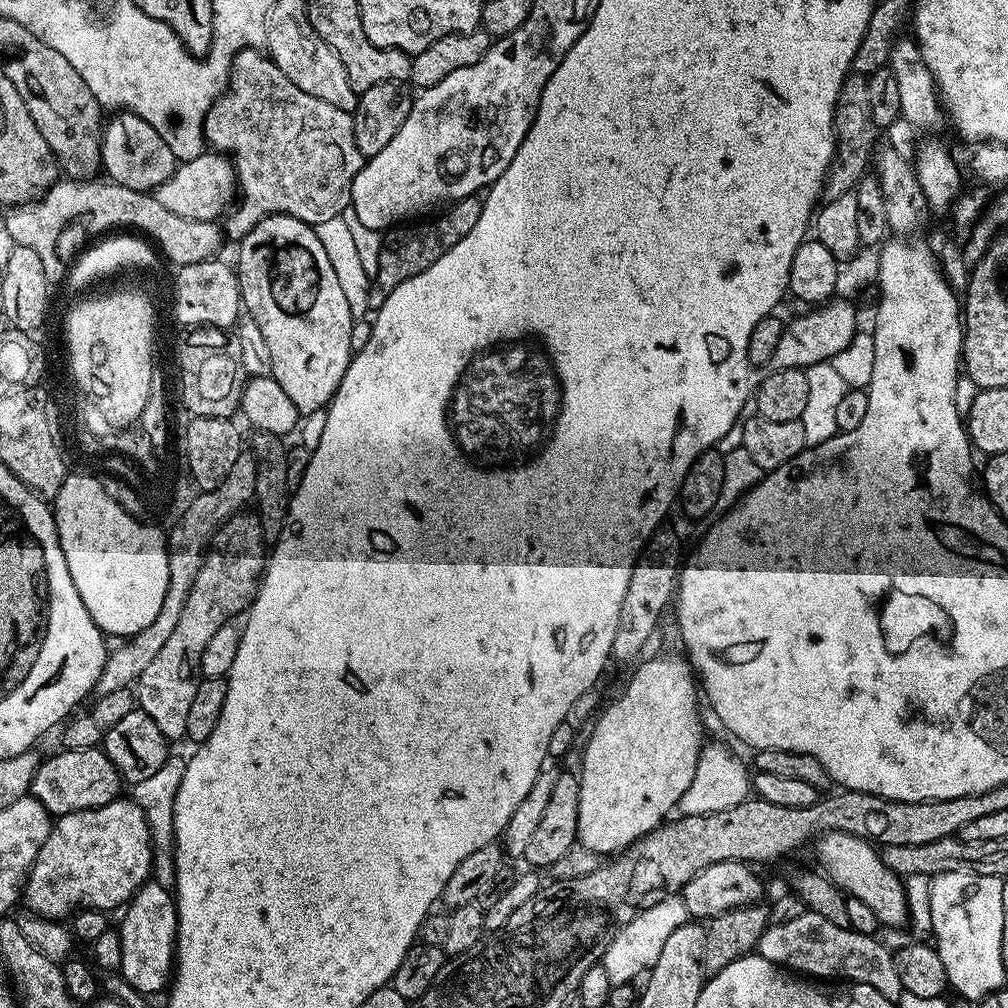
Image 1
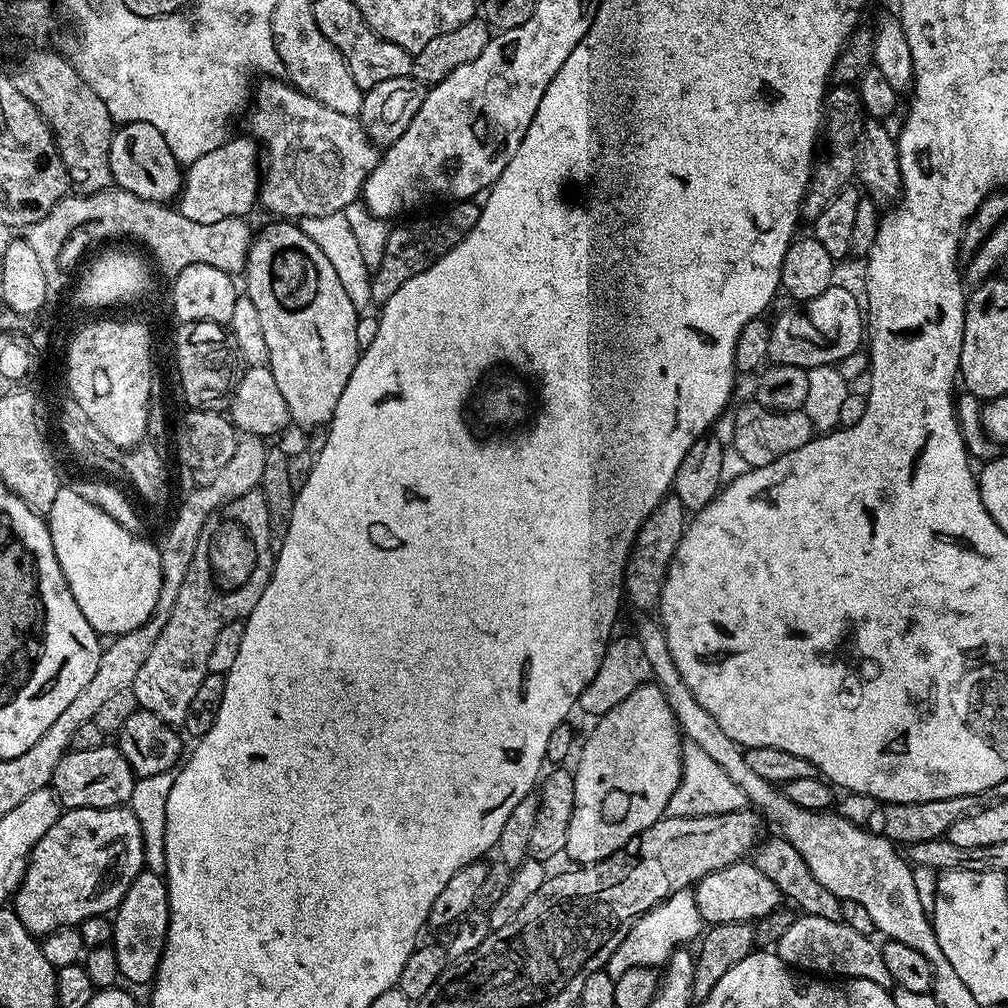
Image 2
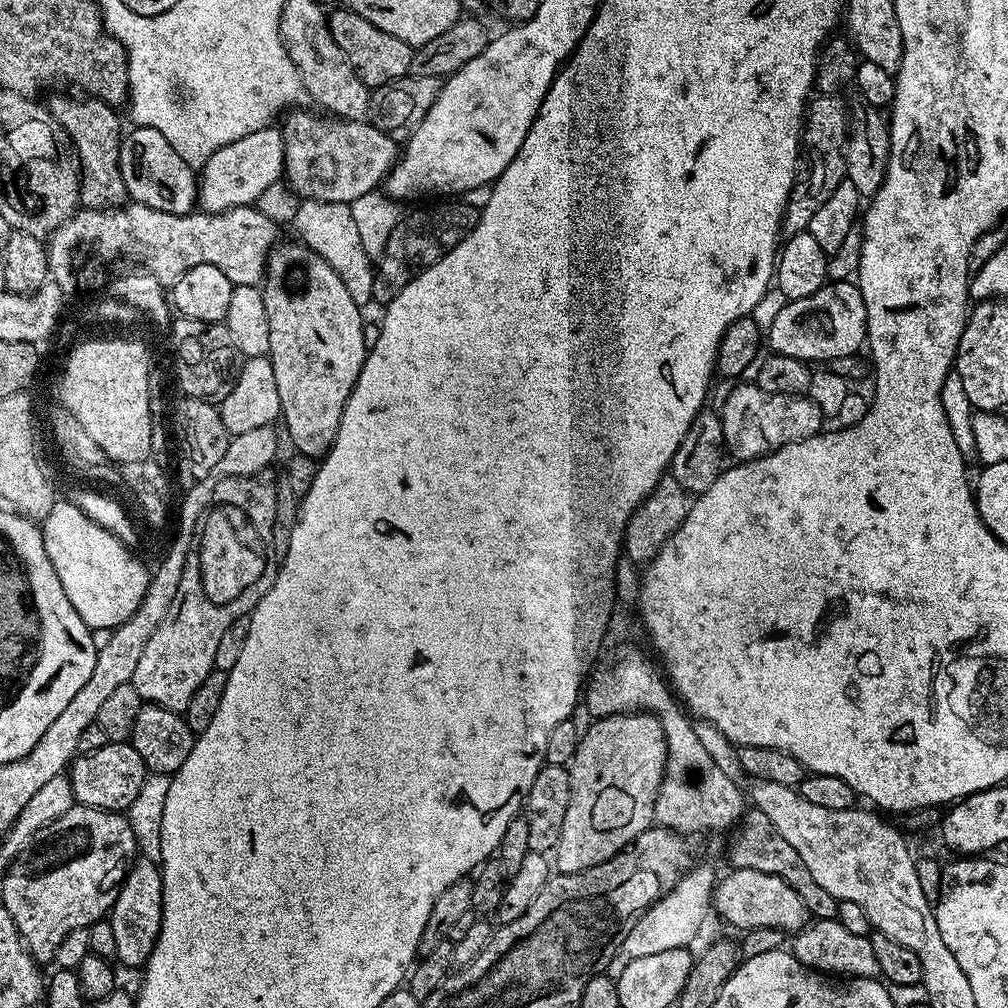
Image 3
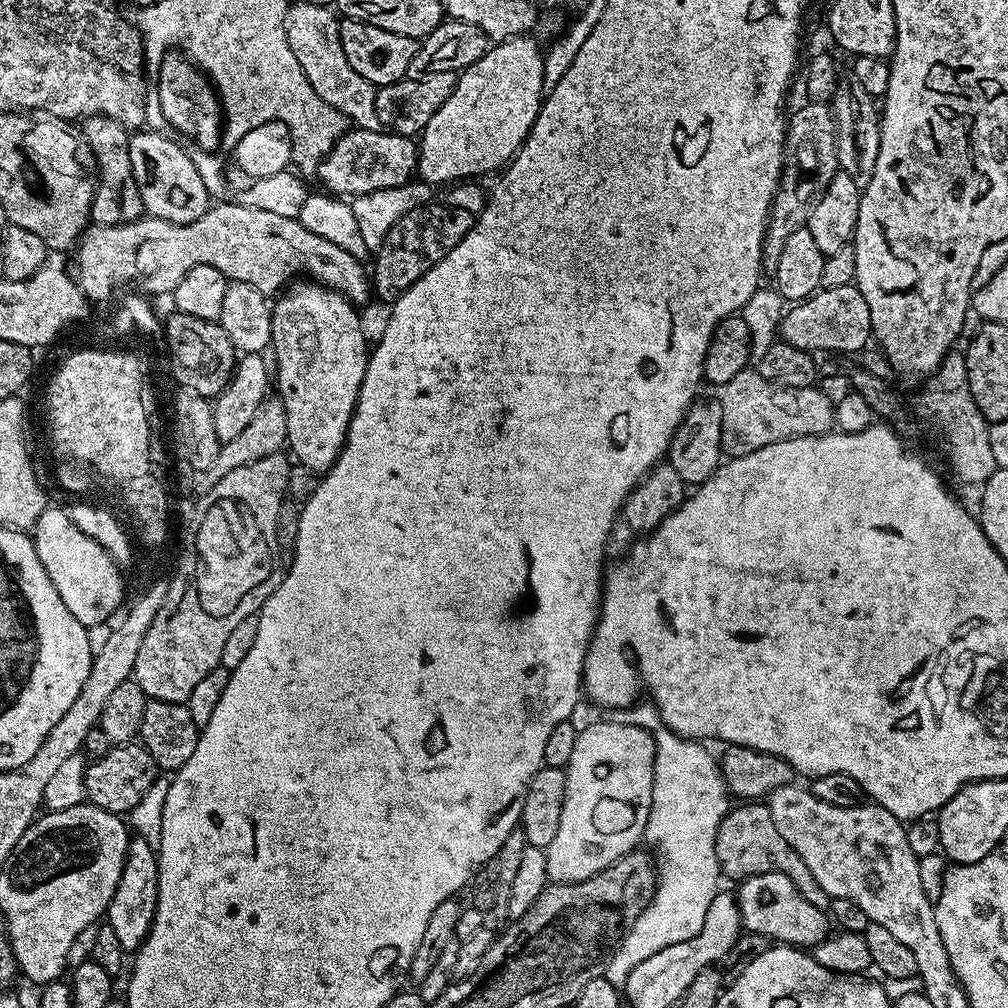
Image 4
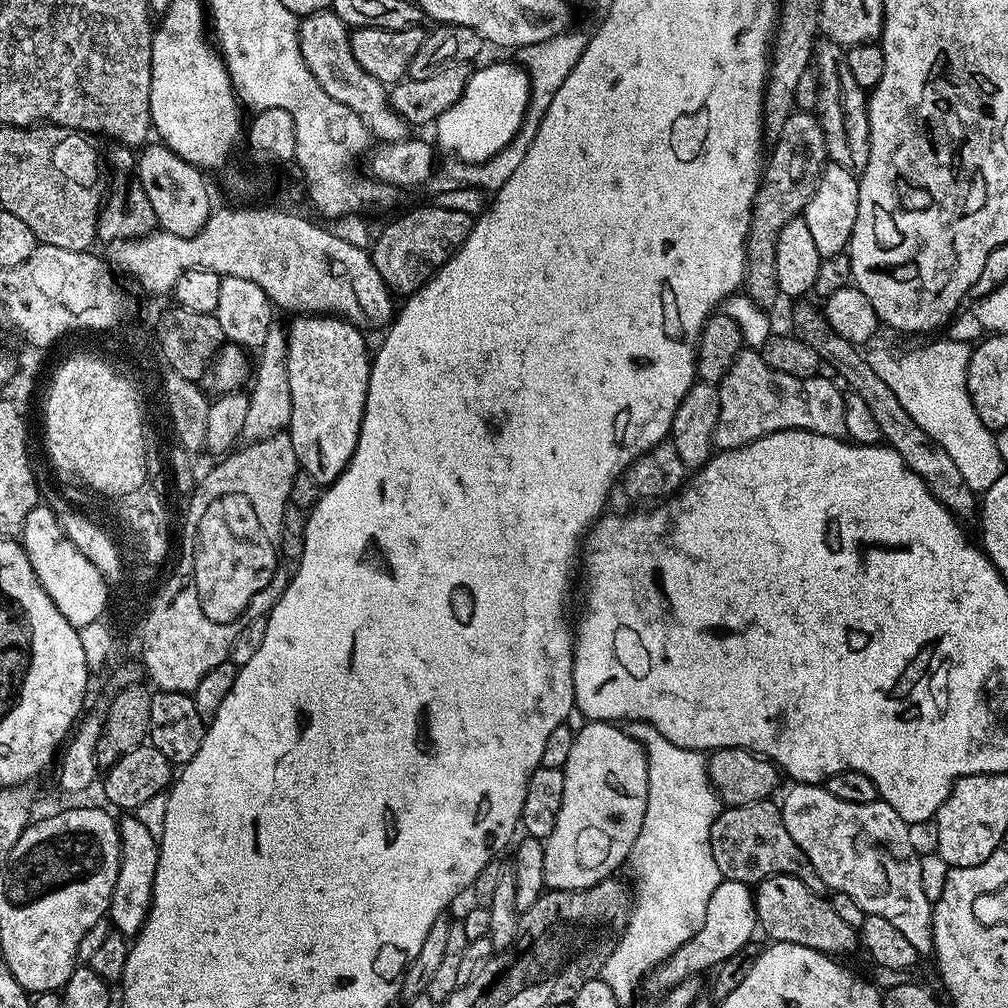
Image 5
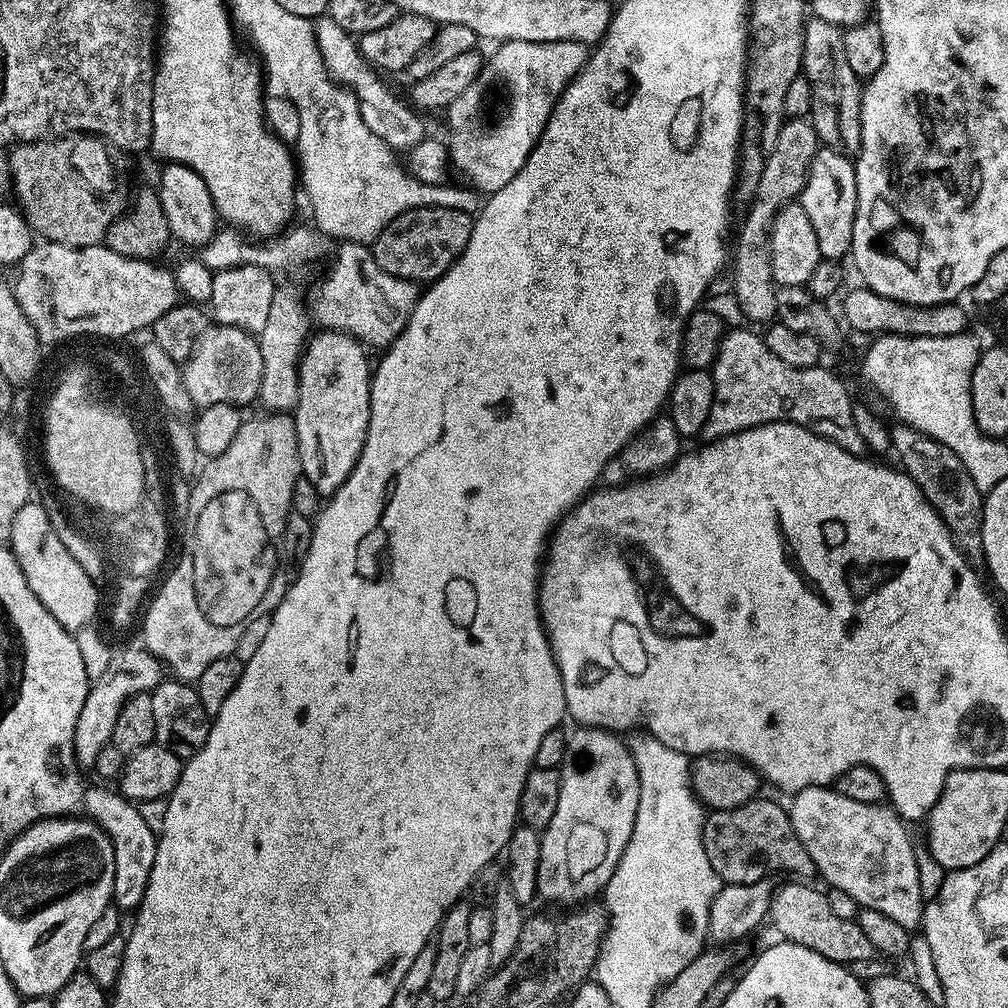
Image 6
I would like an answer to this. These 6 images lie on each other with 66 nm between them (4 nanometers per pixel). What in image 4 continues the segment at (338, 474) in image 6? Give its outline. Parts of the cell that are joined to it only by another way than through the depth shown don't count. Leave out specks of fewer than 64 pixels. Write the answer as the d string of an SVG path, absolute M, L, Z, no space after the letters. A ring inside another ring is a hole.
M297 278L287 285L275 297L272 304L272 343L270 345L271 351L276 351L276 364L274 360L274 386L280 390L278 399L284 405L284 412L286 413L286 430L288 431L288 439L286 441L287 447L292 447L291 455L294 457L295 463L306 466L312 472L317 474L326 474L336 465L336 459L340 456L340 452L344 449L344 444L348 440L348 427L352 421L352 415L356 412L356 403L360 397L362 390L362 382L364 375L368 369L368 357L370 355L370 343L364 337L364 328L360 325L360 316L357 305L352 301L347 300L342 293L336 292L332 288L326 288L322 284L317 284L311 278Z

